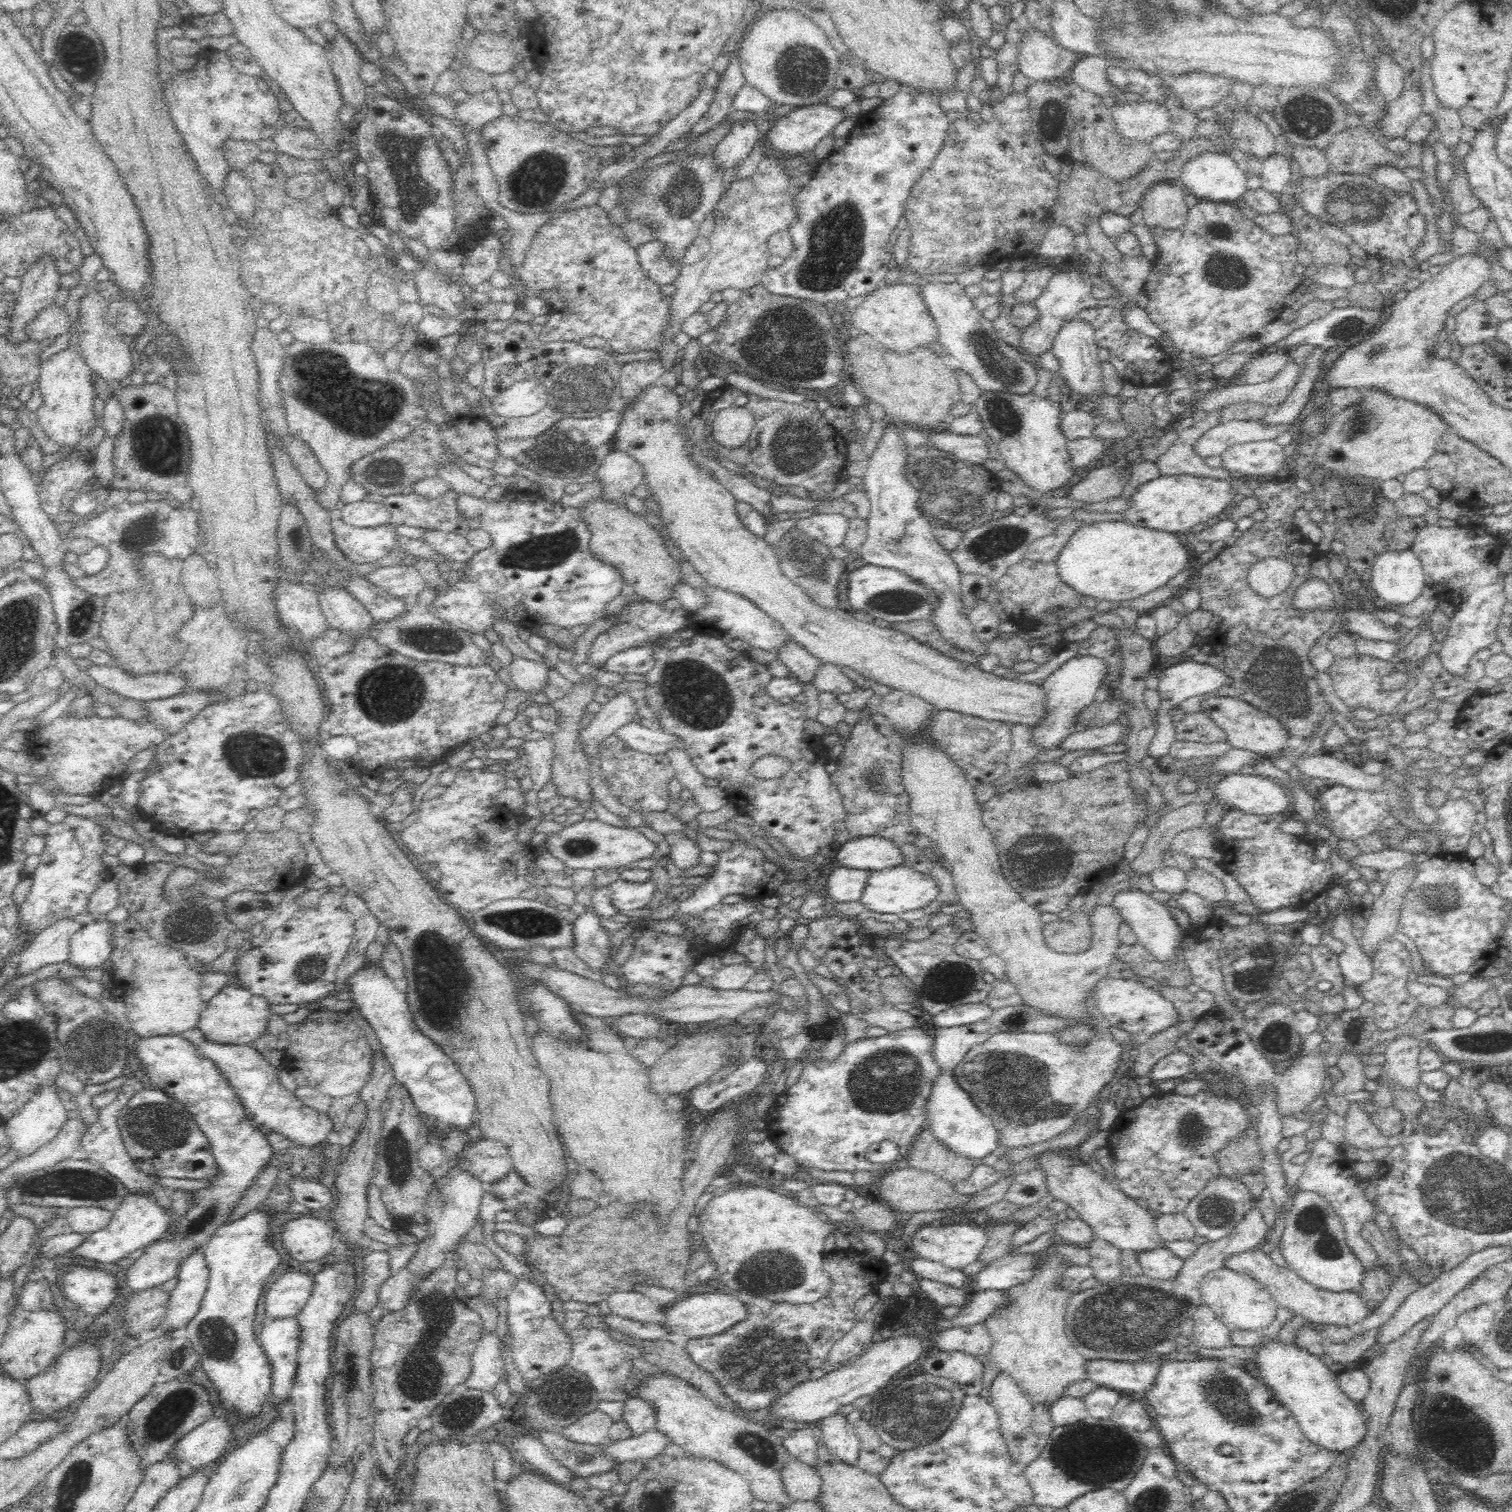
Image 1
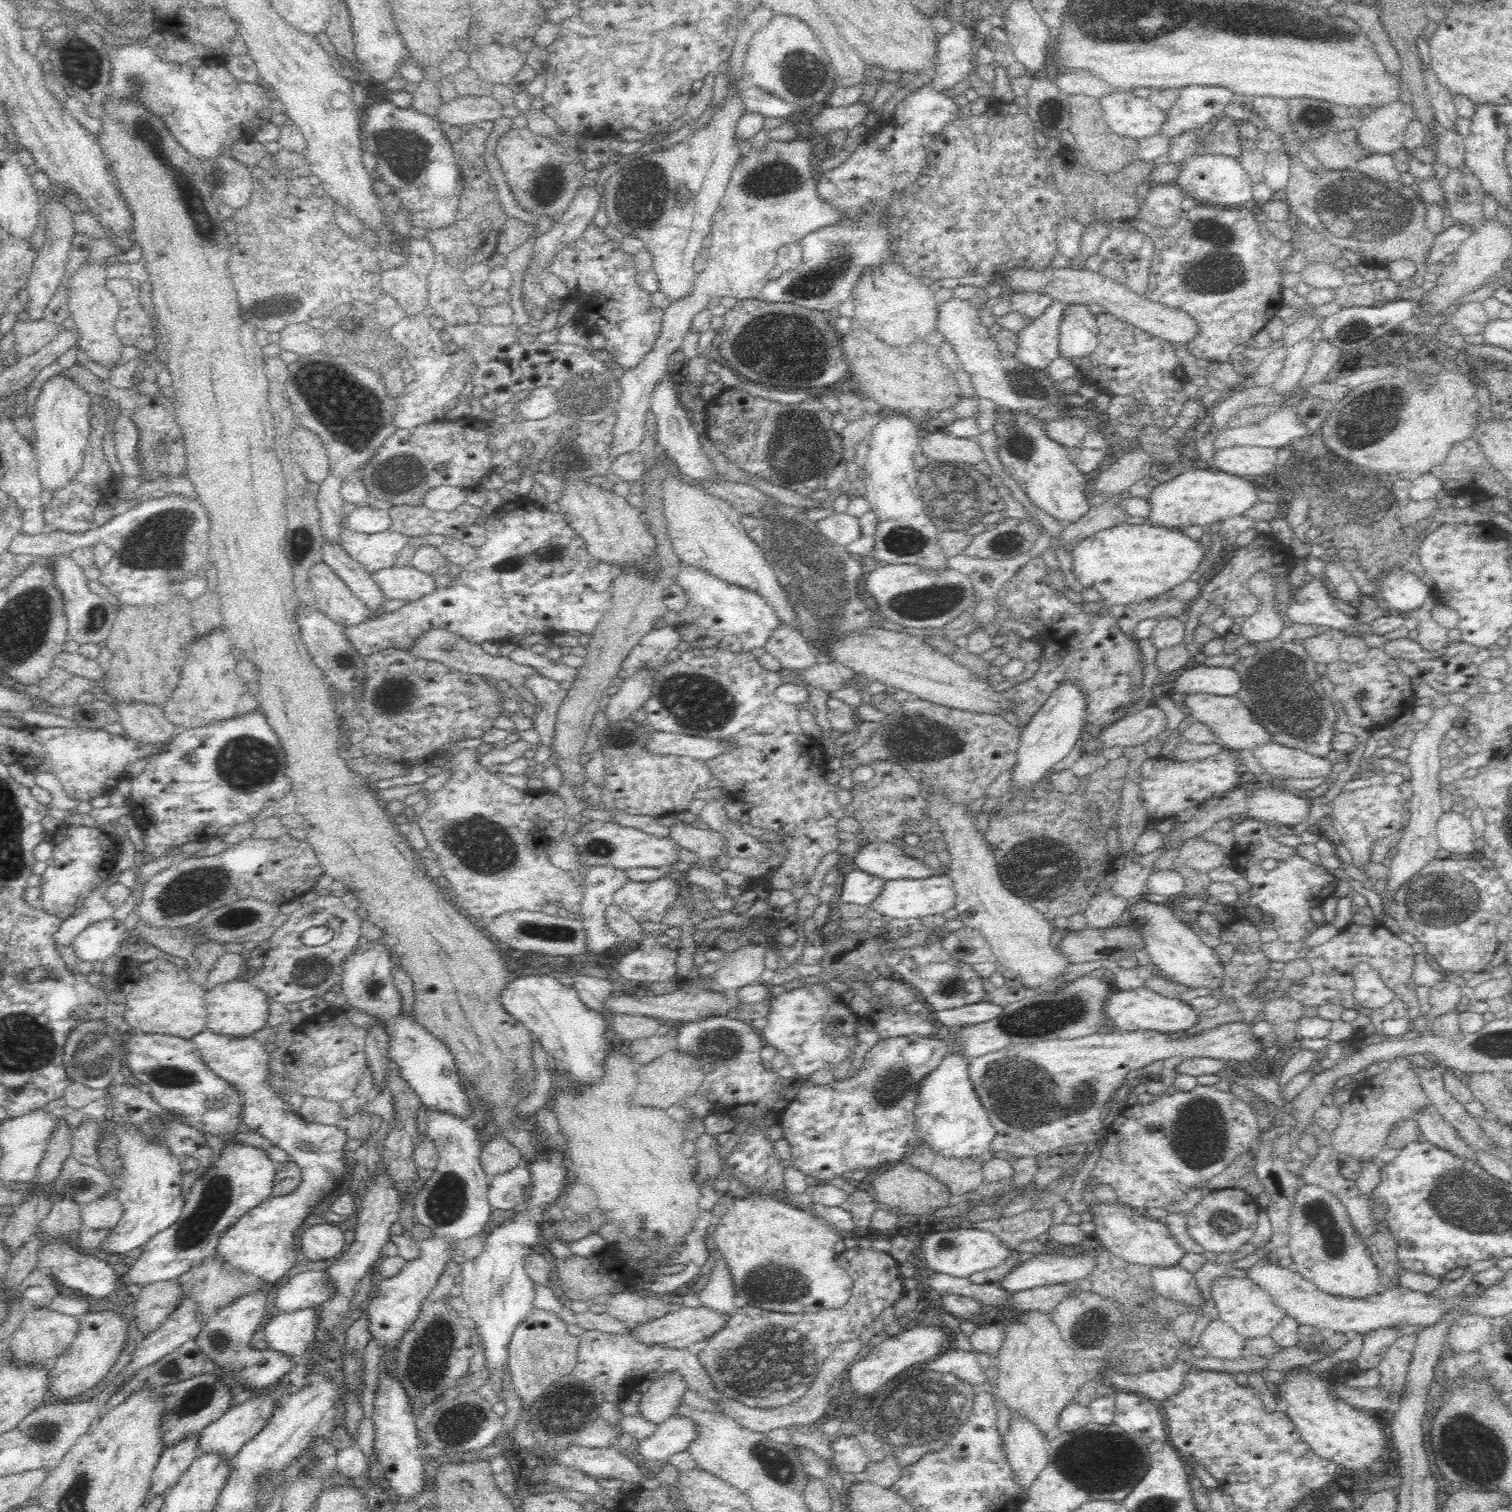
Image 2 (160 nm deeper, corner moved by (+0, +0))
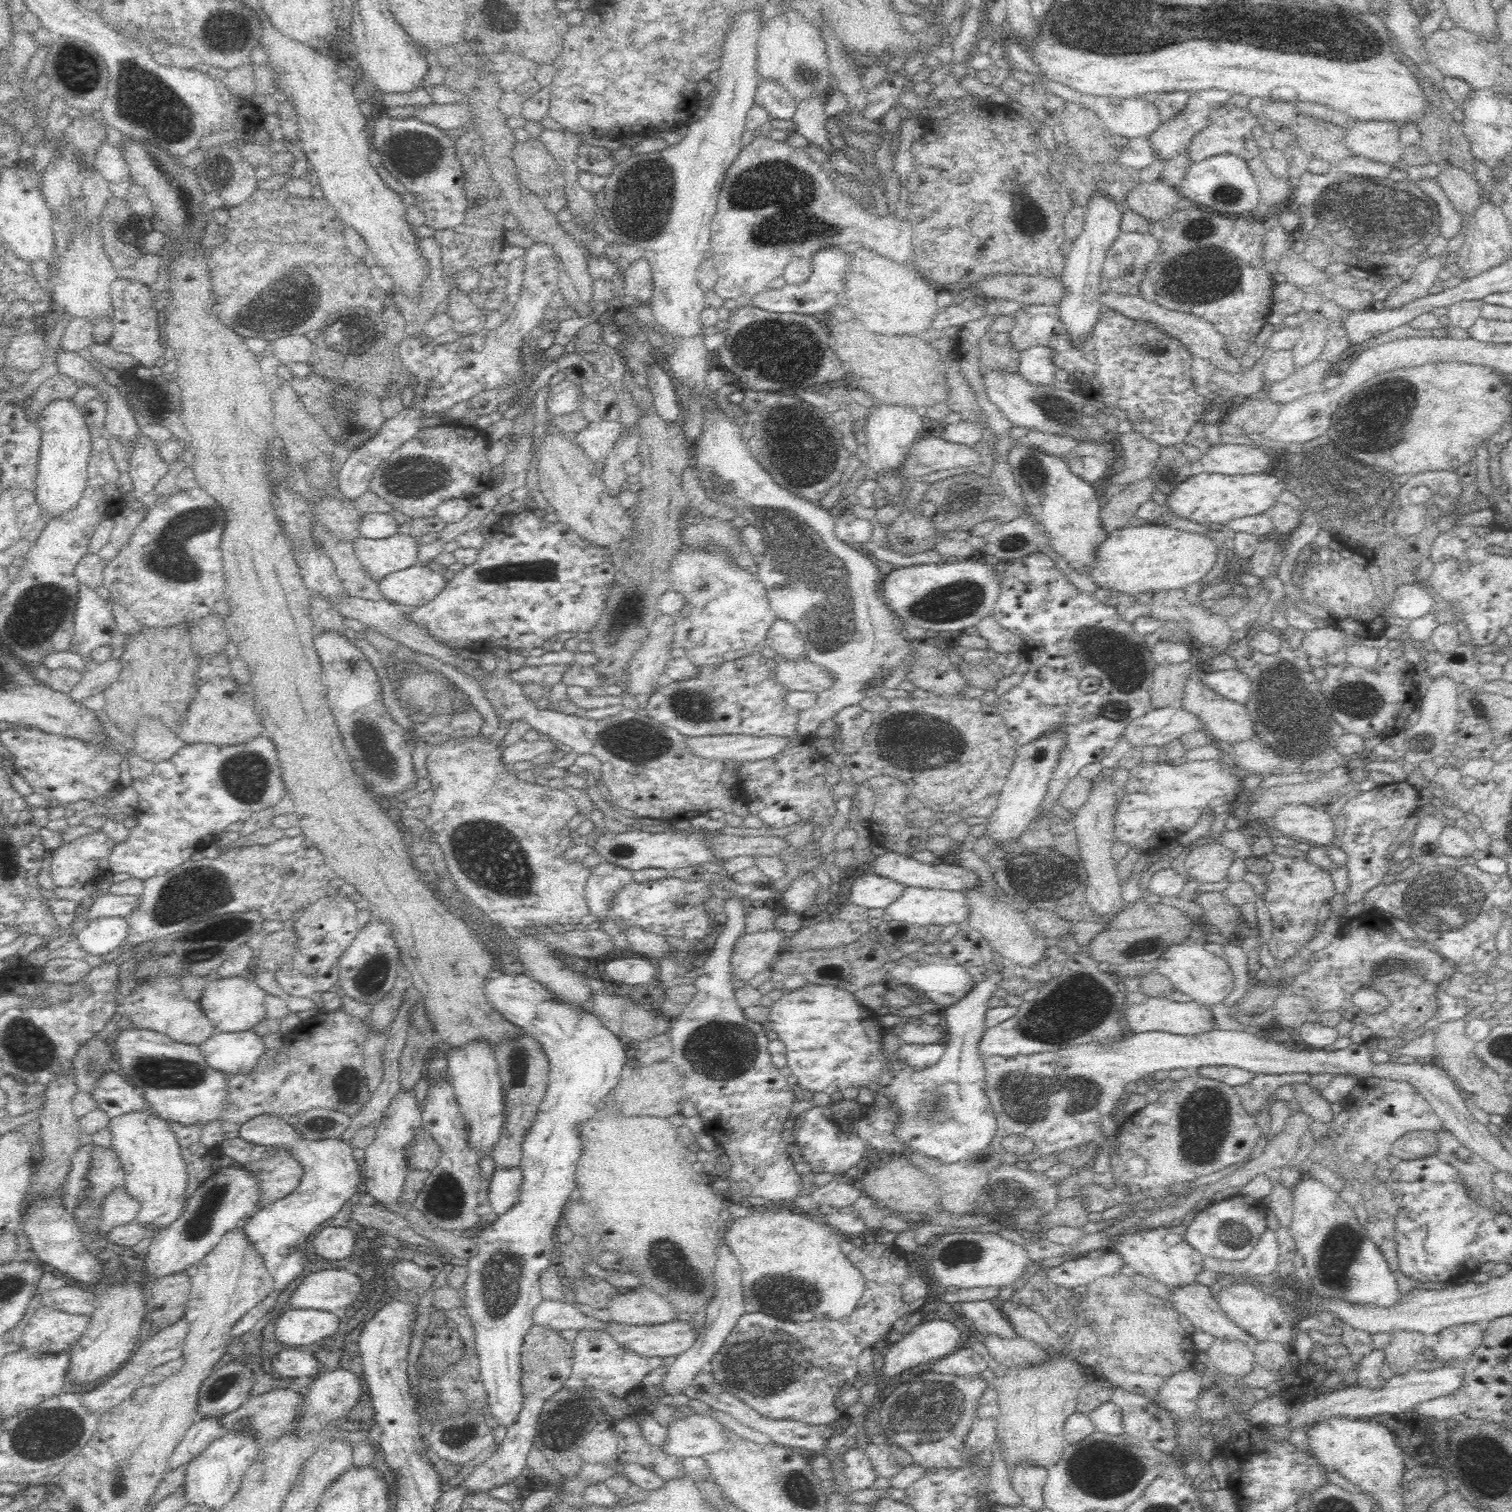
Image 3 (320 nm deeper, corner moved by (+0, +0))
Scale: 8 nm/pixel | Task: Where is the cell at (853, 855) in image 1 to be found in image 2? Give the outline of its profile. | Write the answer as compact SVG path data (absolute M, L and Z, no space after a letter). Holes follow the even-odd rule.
M876 841L876 842L871 842L868 844L868 846L866 846L865 848L860 849L854 857L854 863L855 866L857 866L858 869L863 870L864 872L867 872L868 874L883 878L885 881L893 881L893 880L902 880L902 879L912 879L912 880L916 880L916 879L927 879L927 878L932 878L935 877L936 875L942 875L942 874L937 874L937 872L935 870L932 870L931 866L928 866L923 860L918 860L915 858L912 858L911 856L908 856L904 850L899 849L898 847L894 846L893 844L887 843L887 842L880 842L880 841Z

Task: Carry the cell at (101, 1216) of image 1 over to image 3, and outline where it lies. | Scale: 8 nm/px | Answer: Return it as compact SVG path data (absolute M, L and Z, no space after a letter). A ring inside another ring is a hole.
M116 1189L105 1198L101 1218L102 1231L111 1232L135 1222L141 1202L124 1189Z

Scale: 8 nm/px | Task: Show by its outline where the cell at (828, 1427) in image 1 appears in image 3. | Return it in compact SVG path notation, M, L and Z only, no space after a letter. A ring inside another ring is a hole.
M862 1444L854 1449L844 1449L840 1453L843 1471L852 1491L874 1489L879 1478L865 1454Z

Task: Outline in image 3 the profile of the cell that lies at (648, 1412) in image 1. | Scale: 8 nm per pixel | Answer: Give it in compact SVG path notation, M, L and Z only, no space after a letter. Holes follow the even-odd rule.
M722 1242L717 1248L719 1260L716 1261L713 1279L715 1280L716 1294L705 1308L706 1320L703 1329L697 1336L695 1343L680 1356L673 1357L669 1362L669 1371L658 1386L661 1394L680 1394L686 1391L696 1378L696 1375L712 1362L716 1353L722 1348L731 1330L737 1325L740 1317L744 1315L742 1305L742 1286L740 1286L741 1264L730 1248Z

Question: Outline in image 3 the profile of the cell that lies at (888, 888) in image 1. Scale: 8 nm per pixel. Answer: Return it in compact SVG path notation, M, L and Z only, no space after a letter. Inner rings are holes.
M907 887L904 894L885 908L885 917L914 926L968 926L971 910L960 892Z

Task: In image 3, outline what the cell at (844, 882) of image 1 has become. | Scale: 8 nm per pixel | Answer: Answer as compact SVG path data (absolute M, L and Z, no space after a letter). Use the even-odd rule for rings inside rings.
M874 872L864 873L853 882L849 902L864 908L886 908L895 903L907 889L907 886L894 880L876 875Z

